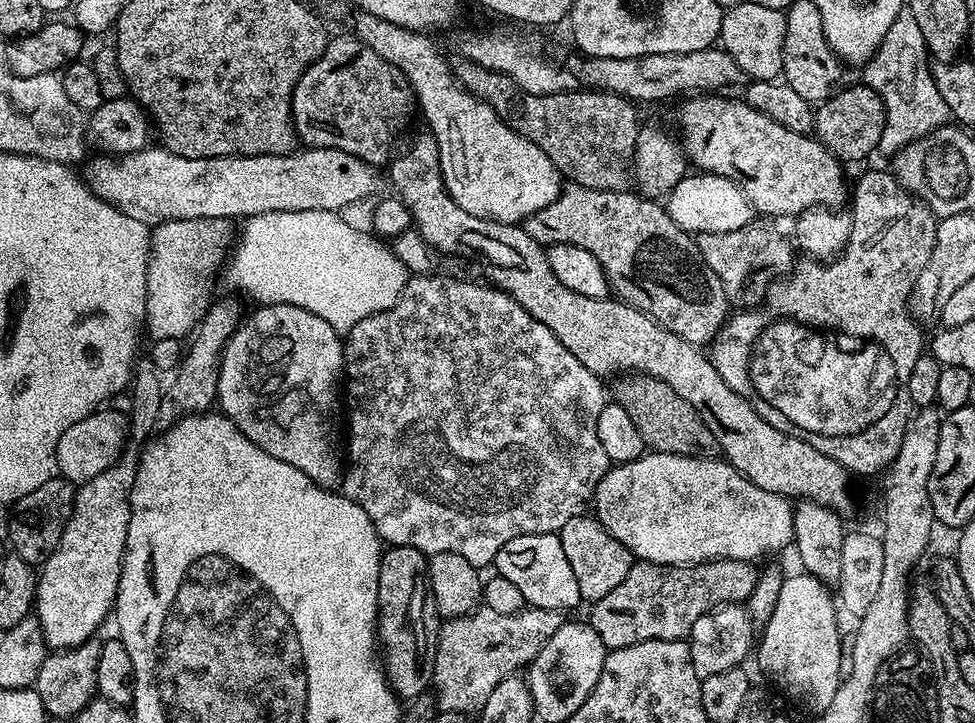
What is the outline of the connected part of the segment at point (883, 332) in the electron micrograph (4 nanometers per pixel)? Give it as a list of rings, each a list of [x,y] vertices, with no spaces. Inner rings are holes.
[[[864,172],[856,189],[851,189],[850,204],[850,236],[843,252],[839,256],[825,262],[815,258],[800,258],[795,261],[791,272],[783,278],[767,285],[766,290],[772,293],[772,304],[796,304],[792,312],[800,316],[800,320],[816,320],[816,324],[844,324],[844,328],[852,328],[852,332],[876,332],[884,344],[888,344],[888,352],[896,356],[896,368],[900,368],[900,376],[910,376],[910,369],[922,354],[926,344],[926,336],[920,333],[921,325],[913,320],[908,311],[908,296],[912,292],[912,283],[916,275],[926,266],[936,241],[938,217],[912,195],[908,189],[897,182],[895,175],[888,172]]]

